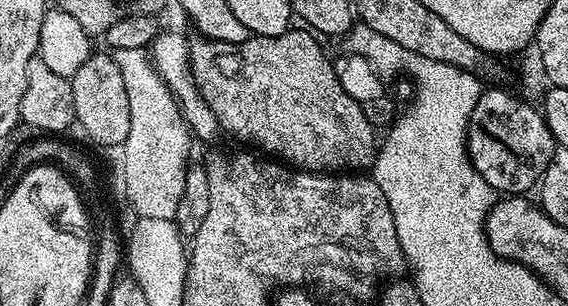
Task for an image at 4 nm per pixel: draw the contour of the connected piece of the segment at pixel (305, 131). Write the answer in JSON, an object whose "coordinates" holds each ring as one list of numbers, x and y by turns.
{"coordinates":[[290,29,284,31,279,37,263,37,262,35,254,35,246,40,245,43,220,43,213,39,197,37,189,43,189,73,194,79,195,85,198,87,199,93,202,95,203,101,211,109,211,113,217,119,217,123,222,132,225,131,229,135,234,135,237,139,242,139,245,143,250,143,253,147,258,147,258,152,264,153,269,157,276,157,278,160,284,161,291,165,295,161,307,161,308,163,332,163,339,165,343,161,362,161,367,168,372,168,373,160,376,159,379,150,379,135,375,132,375,124,367,118,365,111,359,104,353,100,351,93,347,93,347,89,343,89,343,85,337,76,337,69,334,60,325,56,325,51,321,48,322,40,318,38,314,32,308,29]]}

